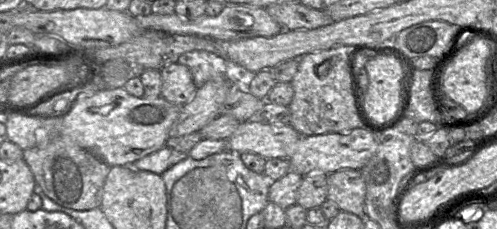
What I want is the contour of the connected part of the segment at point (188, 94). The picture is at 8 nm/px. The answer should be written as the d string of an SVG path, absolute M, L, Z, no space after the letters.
M178 62L160 70L162 87L161 97L170 103L183 106L197 91L190 69Z

